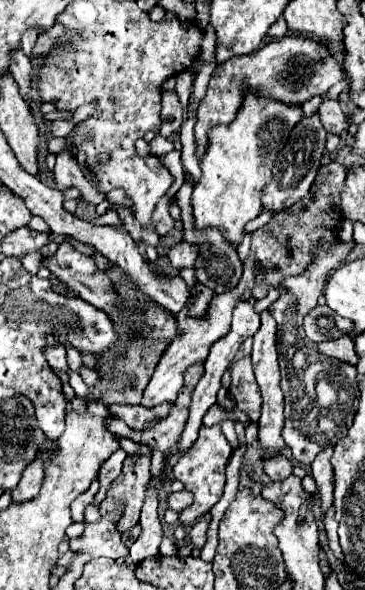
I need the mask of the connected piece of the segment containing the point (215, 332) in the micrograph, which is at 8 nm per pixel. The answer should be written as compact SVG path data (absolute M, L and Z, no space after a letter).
M250 255L246 261L244 261L244 275L236 287L236 291L226 291L224 295L214 295L212 299L212 307L208 307L208 319L192 319L186 315L186 311L180 311L180 315L176 315L176 321L178 321L178 329L180 329L180 337L176 337L168 349L164 351L162 359L158 361L152 377L150 377L150 383L148 387L144 389L144 397L142 397L142 407L156 407L156 405L162 405L162 403L174 403L180 387L182 387L182 381L184 381L184 371L192 365L192 363L198 363L198 361L204 361L208 357L208 351L210 347L228 333L228 327L230 327L230 319L232 319L232 307L240 301L240 295L244 293L244 289L252 289L254 287L254 275L256 275L256 269L258 269L258 263L254 259L254 255Z

